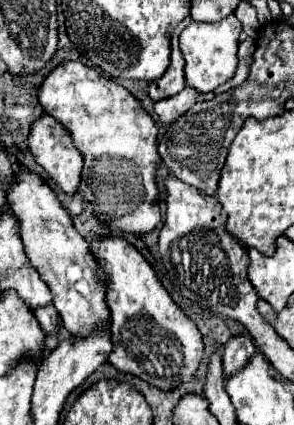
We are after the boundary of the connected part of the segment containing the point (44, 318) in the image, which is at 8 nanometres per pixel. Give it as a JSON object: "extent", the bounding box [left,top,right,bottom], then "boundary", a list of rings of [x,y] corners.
{"extent":[34,305,60,337],"boundary":[[[52,305],[50,307],[40,307],[38,311],[34,311],[34,315],[36,315],[36,319],[42,325],[46,335],[54,337],[60,331],[60,327],[58,327],[58,311]]]}

